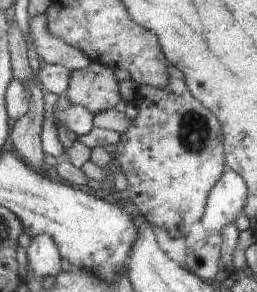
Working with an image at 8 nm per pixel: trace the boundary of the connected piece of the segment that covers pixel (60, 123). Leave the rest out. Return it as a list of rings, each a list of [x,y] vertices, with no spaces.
[[[55,103],[50,115],[56,129],[68,129],[76,137],[90,133],[95,127],[95,114],[86,109],[86,106],[71,104],[70,107],[62,109]]]

